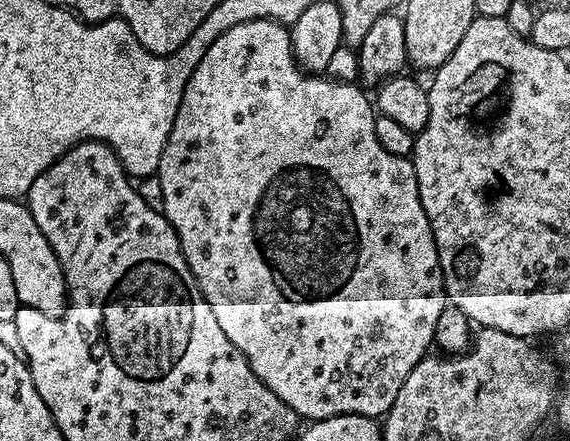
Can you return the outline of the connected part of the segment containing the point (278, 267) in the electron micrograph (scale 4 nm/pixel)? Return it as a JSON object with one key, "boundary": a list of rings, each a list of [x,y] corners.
{"boundary":[[[248,18],[241,25],[233,25],[233,29],[229,29],[223,33],[221,37],[215,39],[213,45],[209,45],[205,57],[201,57],[201,65],[197,65],[197,69],[193,69],[193,77],[189,77],[189,85],[185,85],[183,100],[179,106],[179,112],[175,118],[173,129],[167,138],[165,149],[161,153],[161,161],[159,162],[157,172],[159,180],[161,181],[161,189],[163,190],[163,206],[161,210],[163,214],[166,215],[167,220],[171,222],[171,228],[175,230],[175,235],[179,238],[179,248],[183,251],[185,261],[189,265],[189,269],[193,273],[193,277],[197,281],[197,285],[201,289],[201,293],[205,297],[209,309],[213,309],[213,317],[217,317],[218,323],[221,324],[221,329],[224,331],[225,337],[229,337],[229,341],[233,341],[233,345],[243,354],[245,361],[249,361],[253,373],[257,373],[260,381],[265,385],[269,385],[269,389],[273,389],[273,393],[277,393],[277,397],[281,397],[281,401],[285,401],[285,405],[289,405],[289,409],[293,409],[299,416],[307,421],[328,419],[334,415],[370,415],[372,417],[383,417],[386,416],[388,409],[393,405],[393,401],[397,397],[401,385],[405,385],[405,377],[409,377],[409,373],[413,373],[415,366],[430,352],[427,350],[433,347],[437,321],[441,317],[445,306],[443,270],[439,264],[439,254],[437,253],[437,245],[435,244],[435,238],[429,225],[429,217],[421,205],[415,164],[410,158],[401,155],[390,155],[381,143],[377,141],[377,133],[375,132],[377,111],[373,106],[372,100],[370,103],[370,101],[363,96],[365,93],[360,86],[357,86],[354,82],[352,82],[353,84],[330,83],[329,80],[323,79],[327,77],[320,77],[318,74],[304,71],[303,68],[296,63],[295,55],[291,51],[290,30],[288,30],[286,26],[282,27],[279,21],[276,21],[274,18],[254,18],[255,19]]]}

